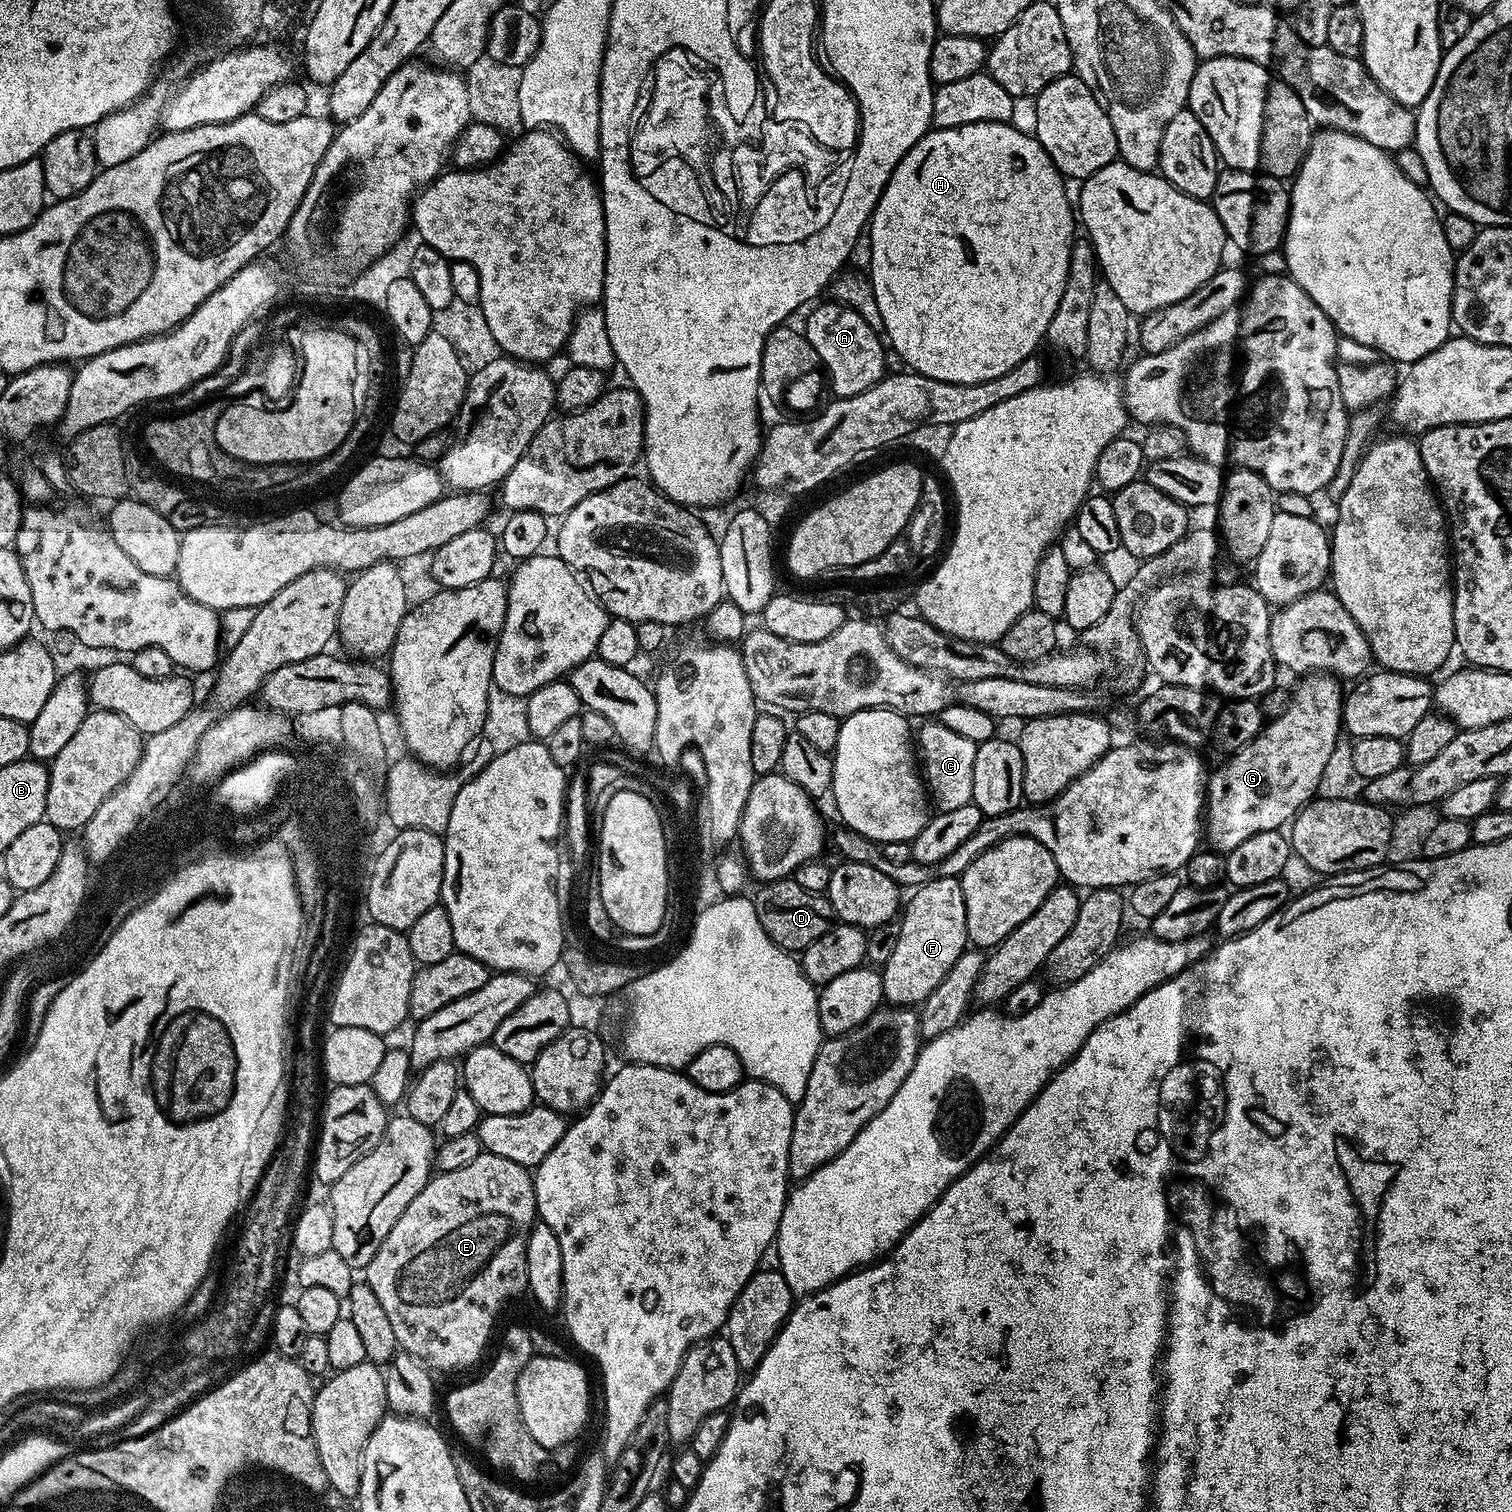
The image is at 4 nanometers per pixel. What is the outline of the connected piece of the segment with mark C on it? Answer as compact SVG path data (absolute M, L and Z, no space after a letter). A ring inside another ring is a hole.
M932 718L924 724L914 736L914 744L918 749L918 764L922 769L922 779L926 791L936 812L958 810L958 806L972 803L974 794L974 758L976 744L970 738L962 738L954 730L942 726L939 719Z

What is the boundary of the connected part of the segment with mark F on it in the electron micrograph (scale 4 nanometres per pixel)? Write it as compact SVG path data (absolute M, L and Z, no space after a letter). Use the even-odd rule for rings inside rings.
M934 878L907 897L898 923L898 943L890 962L882 969L884 998L892 1006L920 1006L938 988L959 956L969 947L966 930L966 902L959 879Z

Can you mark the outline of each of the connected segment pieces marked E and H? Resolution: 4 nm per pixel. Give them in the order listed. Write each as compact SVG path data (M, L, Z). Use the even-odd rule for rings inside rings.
M481 1151L480 1156L474 1158L474 1162L470 1162L470 1166L462 1166L458 1170L433 1175L418 1194L418 1198L414 1198L414 1202L406 1206L402 1218L394 1222L390 1234L386 1234L382 1246L378 1246L378 1254L370 1258L366 1269L366 1275L368 1275L366 1283L370 1286L370 1290L374 1290L374 1298L378 1298L382 1310L386 1310L386 1318L390 1318L390 1327L394 1329L394 1338L399 1351L410 1353L437 1373L470 1367L483 1354L484 1347L487 1346L488 1339L492 1336L492 1327L495 1326L496 1319L500 1316L500 1307L503 1306L504 1300L512 1300L515 1296L525 1295L528 1287L526 1242L532 1225L537 1223L537 1220L536 1182L533 1173L518 1162L510 1162L510 1158L498 1158L498 1154Z
M978 121L973 124L954 126L952 129L937 128L926 133L919 142L898 162L894 174L886 182L882 194L878 198L875 210L872 211L872 219L866 229L866 240L872 243L872 272L870 279L874 290L874 302L878 302L878 314L880 315L880 328L886 337L887 343L905 360L907 367L911 371L922 374L926 378L934 378L938 382L958 382L959 384L977 384L978 382L990 382L990 378L998 378L1006 374L1006 370L1014 370L1018 362L1022 362L1026 357L1033 355L1037 351L1040 340L1048 335L1048 327L1054 318L1054 310L1058 310L1058 302L1062 302L1062 290L1066 290L1066 278L1068 277L1068 267L1070 266L1070 254L1074 247L1072 241L1072 220L1074 224L1074 208L1068 205L1068 192L1064 189L1065 177L1054 166L1054 162L1046 154L1043 146L1037 142L1035 135L1019 132L1015 128L1015 123L1000 123L998 121Z

